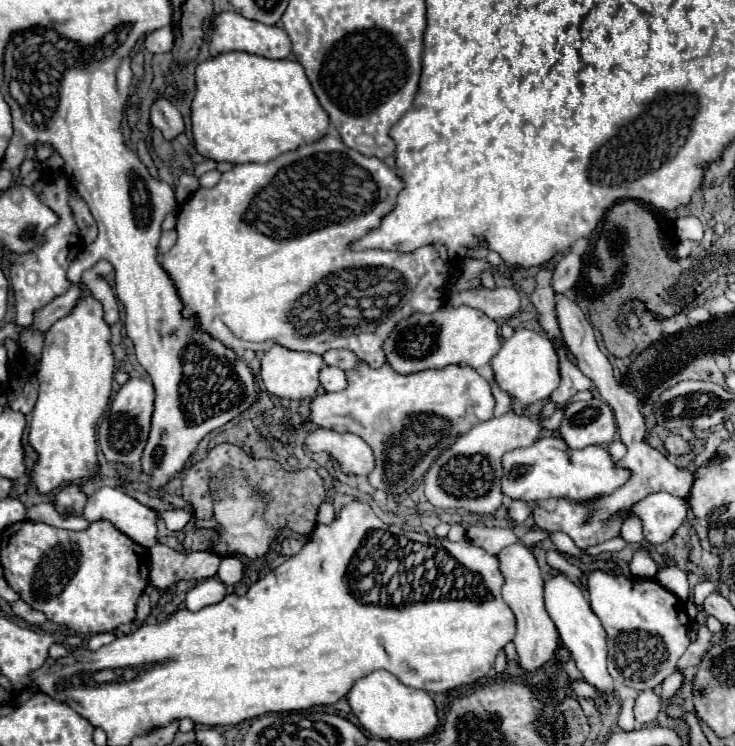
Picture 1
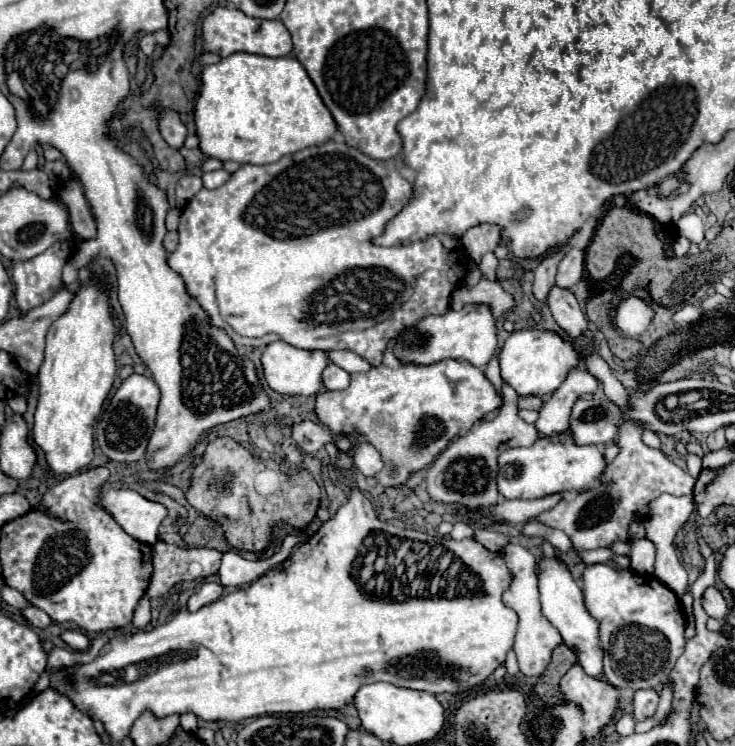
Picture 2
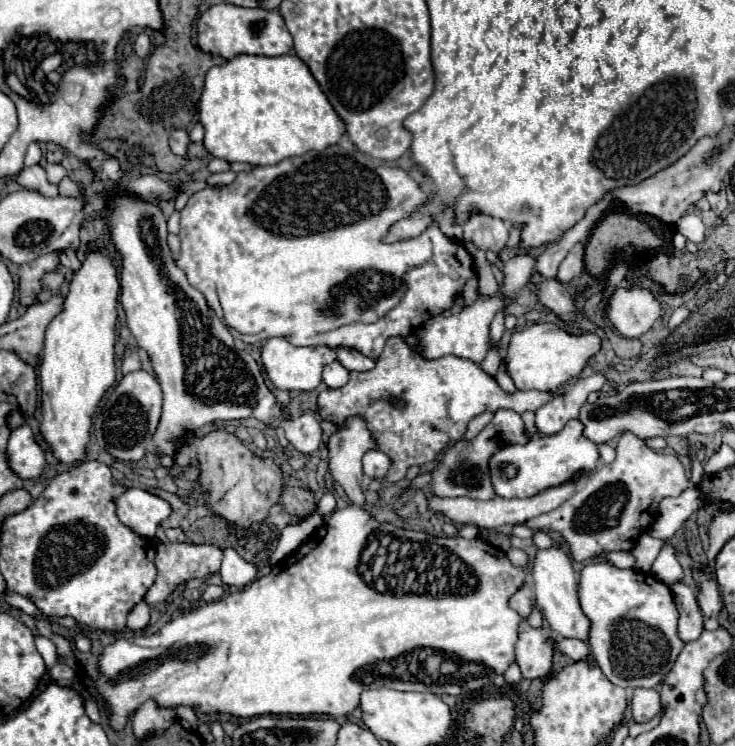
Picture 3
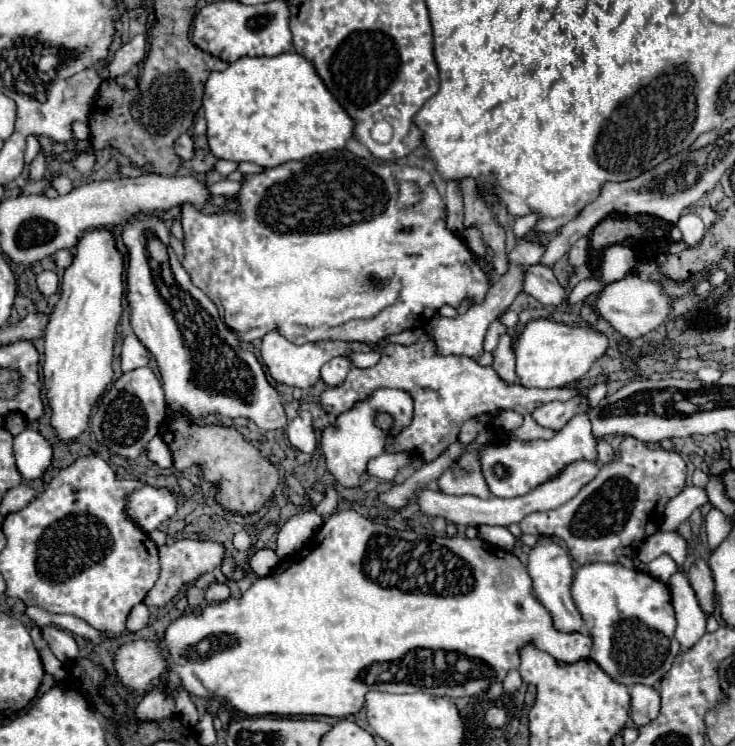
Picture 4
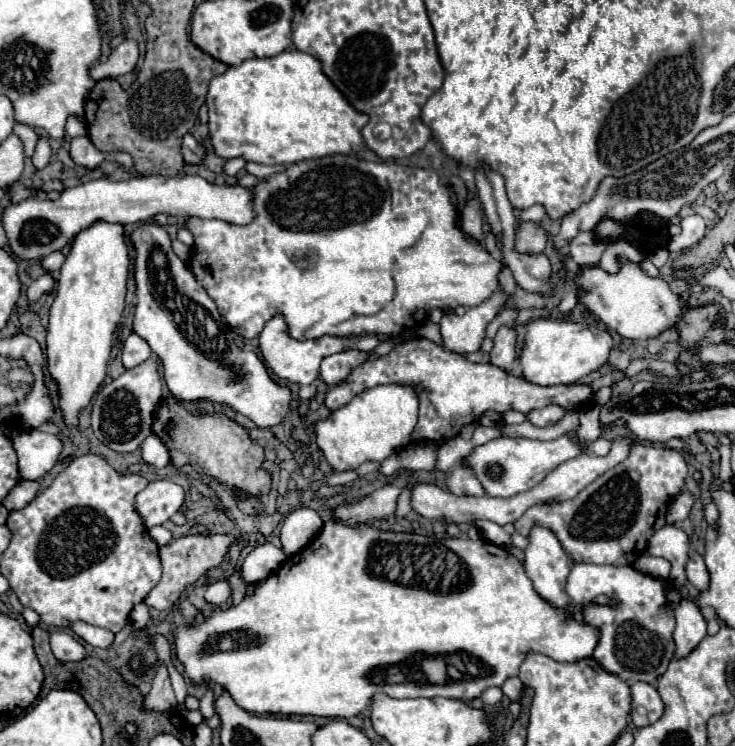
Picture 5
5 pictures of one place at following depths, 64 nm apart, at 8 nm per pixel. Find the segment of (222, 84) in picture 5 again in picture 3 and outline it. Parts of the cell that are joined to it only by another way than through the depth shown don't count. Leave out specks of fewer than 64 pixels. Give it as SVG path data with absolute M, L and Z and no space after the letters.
M242 54L228 60L224 66L210 68L198 110L200 122L206 130L206 150L216 158L224 158L228 162L248 162L252 166L272 166L286 158L302 156L310 150L326 150L328 146L338 144L346 134L344 120L336 114L334 106L314 80L310 68L296 54L276 58Z

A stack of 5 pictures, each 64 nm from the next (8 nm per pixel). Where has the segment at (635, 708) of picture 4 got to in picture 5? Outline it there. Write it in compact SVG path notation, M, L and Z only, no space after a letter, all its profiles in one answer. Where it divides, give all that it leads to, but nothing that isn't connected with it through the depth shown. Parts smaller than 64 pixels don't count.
M634 682L632 686L632 722L634 726L650 726L664 714L664 702L658 690L648 682Z

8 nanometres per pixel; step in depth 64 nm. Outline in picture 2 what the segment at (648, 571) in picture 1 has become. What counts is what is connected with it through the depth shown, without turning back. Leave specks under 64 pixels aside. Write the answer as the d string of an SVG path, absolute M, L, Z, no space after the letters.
M638 538L632 540L632 550L630 550L630 568L634 572L644 572L652 574L654 572L654 558L656 558L656 546L648 538Z

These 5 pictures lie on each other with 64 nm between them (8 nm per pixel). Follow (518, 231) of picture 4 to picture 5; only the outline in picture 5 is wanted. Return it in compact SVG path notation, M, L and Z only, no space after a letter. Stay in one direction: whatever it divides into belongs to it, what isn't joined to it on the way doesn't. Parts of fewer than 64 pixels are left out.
M534 204L532 208L522 210L520 216L518 216L518 220L532 220L532 222L540 222L540 220L544 220L544 216L546 216L544 206L542 206L542 204Z

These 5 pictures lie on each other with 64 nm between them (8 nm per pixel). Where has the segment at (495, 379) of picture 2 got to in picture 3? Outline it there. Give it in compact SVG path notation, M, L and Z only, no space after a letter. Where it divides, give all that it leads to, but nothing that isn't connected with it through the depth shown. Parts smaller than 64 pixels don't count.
M491 349L485 359L483 360L483 370L488 372L491 376L496 376L496 372L500 362L502 361L502 357L497 349Z

